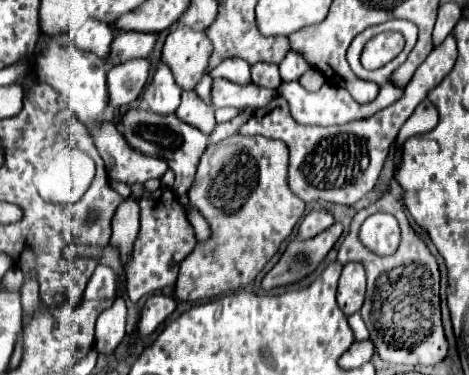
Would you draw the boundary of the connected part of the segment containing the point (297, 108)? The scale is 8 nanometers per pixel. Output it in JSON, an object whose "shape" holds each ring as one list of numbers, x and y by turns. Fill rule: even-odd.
{"shape":[[388,20,388,22,384,22,384,24,378,24,378,26,372,26,372,28,364,30,362,34,358,34,358,36,352,40,352,44,350,44,350,48,348,48,348,64,352,66,352,72,354,72,358,78,372,80,372,82,378,82,378,84,380,84,380,92,378,92,376,100,370,102,370,104,358,104,358,102,348,94,346,89,330,84,330,82,327,81,320,90,316,92,308,92,308,90,304,90,298,82,282,84,278,92,288,100,288,104,290,104,290,112,292,112,292,118,294,118,296,122,302,122,302,124,310,124,310,126,332,126,332,124,346,124,346,122,350,122,352,118,368,118,368,116,376,114,378,110,390,106,392,102,396,102,396,100,404,94,404,90,400,90,400,88,396,88,396,86,390,86,388,78,390,78,390,74,392,74,392,72,394,72,394,70,406,60,406,56,410,54,410,50,412,50,414,44,416,44,416,38,418,38,418,28,416,28,414,22,410,22,410,20],[386,30,396,30,396,32,400,32,400,34,406,38,406,46,404,46,404,50,400,52,400,56,398,56,396,60,388,62,388,64,382,66,380,70,372,70,372,72,370,72,370,70,362,68,362,64,360,64,362,46,364,46,370,38,374,38,376,34,386,32]]}

